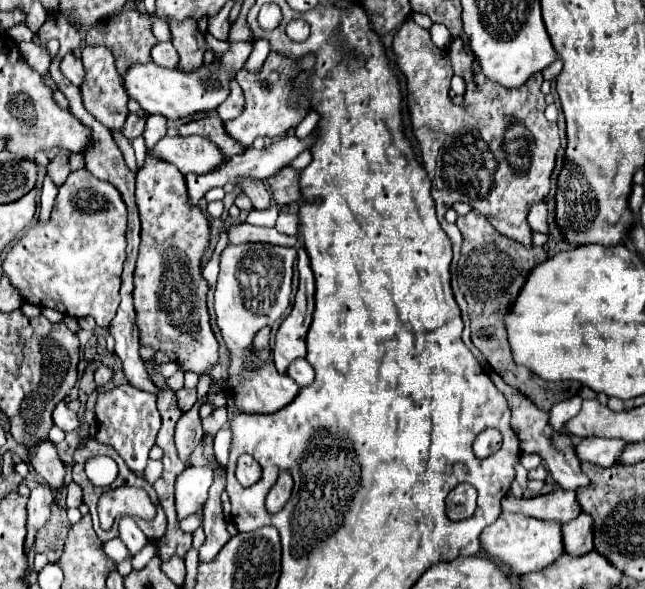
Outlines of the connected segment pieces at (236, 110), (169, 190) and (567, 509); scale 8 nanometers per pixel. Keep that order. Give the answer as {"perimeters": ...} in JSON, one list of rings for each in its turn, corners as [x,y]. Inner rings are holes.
{"perimeters":[[[[232,80],[232,90],[230,90],[230,96],[226,98],[226,102],[216,110],[218,116],[226,122],[226,120],[232,120],[236,118],[244,108],[244,96],[242,96],[242,90],[240,86],[236,84],[236,80]]],[[[160,114],[148,116],[146,130],[142,136],[146,138],[146,162],[136,174],[136,204],[142,220],[142,242],[134,272],[134,310],[140,344],[152,348],[154,352],[172,352],[176,356],[174,362],[182,372],[206,374],[218,364],[218,342],[210,328],[210,314],[206,306],[210,286],[202,276],[200,268],[202,256],[206,254],[210,244],[210,222],[208,216],[196,204],[190,202],[184,174],[180,174],[180,170],[176,170],[176,166],[172,166],[170,162],[164,162],[152,154],[160,138],[166,136],[166,118]]],[[[562,488],[534,498],[514,498],[512,494],[508,494],[502,500],[502,510],[520,512],[524,516],[532,516],[540,520],[556,520],[562,524],[574,520],[582,512],[576,500],[576,492]]]]}

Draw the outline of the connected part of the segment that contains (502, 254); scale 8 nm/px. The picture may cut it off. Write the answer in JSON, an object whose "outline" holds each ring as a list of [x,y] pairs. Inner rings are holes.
{"outline":[[[472,210],[466,216],[458,216],[456,226],[462,232],[462,256],[458,260],[458,284],[464,292],[464,298],[468,302],[468,314],[470,314],[470,328],[472,328],[472,342],[474,346],[484,354],[488,364],[498,372],[506,384],[518,388],[528,400],[532,400],[540,410],[550,412],[550,408],[566,398],[572,398],[580,390],[580,382],[546,382],[526,370],[526,366],[518,366],[512,358],[512,350],[508,346],[508,336],[504,328],[504,318],[510,312],[510,306],[516,302],[522,286],[526,284],[526,278],[530,270],[542,262],[548,260],[548,254],[544,248],[532,246],[524,248],[522,244],[508,240],[500,236],[492,224],[476,210]]]}

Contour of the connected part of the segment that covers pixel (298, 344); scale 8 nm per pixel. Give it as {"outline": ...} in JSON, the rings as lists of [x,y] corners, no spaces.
{"outline":[[[298,246],[298,272],[300,286],[294,298],[294,308],[280,324],[272,350],[274,366],[280,374],[286,374],[294,358],[306,356],[306,332],[310,328],[314,312],[314,272],[310,268],[310,260],[304,246]]]}

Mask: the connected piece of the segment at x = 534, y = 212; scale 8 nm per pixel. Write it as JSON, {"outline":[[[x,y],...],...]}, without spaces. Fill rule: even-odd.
{"outline":[[[544,202],[534,204],[534,206],[530,208],[528,224],[532,226],[532,230],[534,230],[534,232],[548,234],[548,208],[546,208],[546,204],[544,204]]]}

